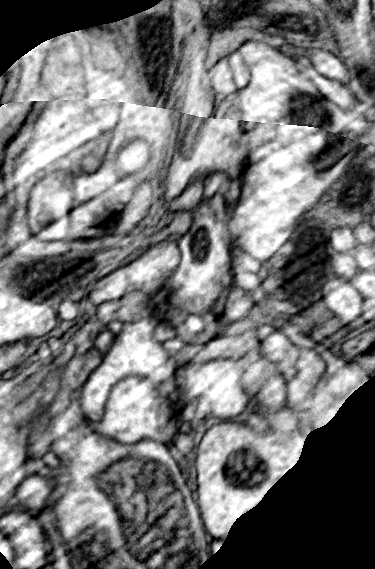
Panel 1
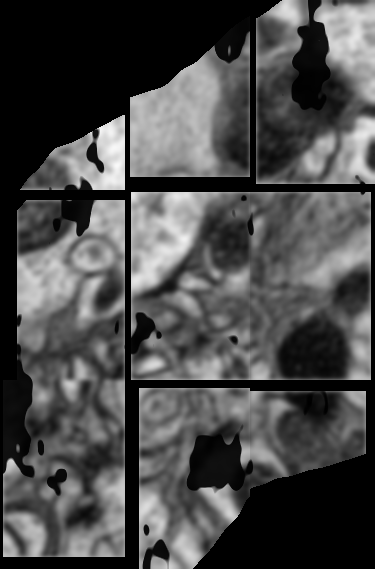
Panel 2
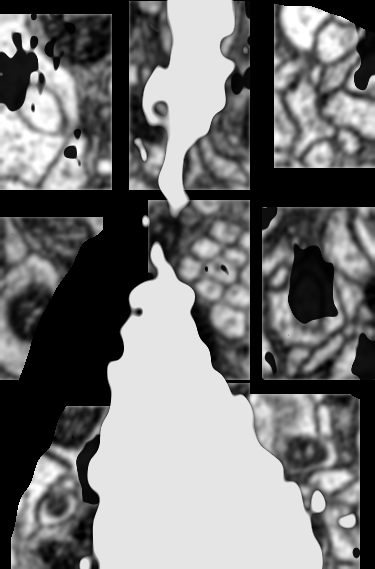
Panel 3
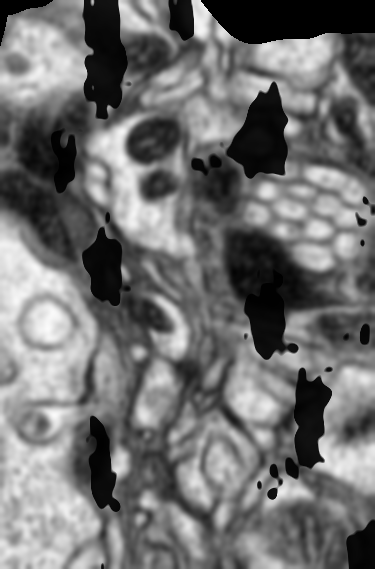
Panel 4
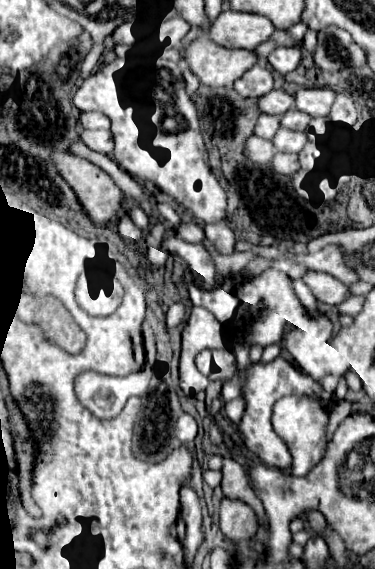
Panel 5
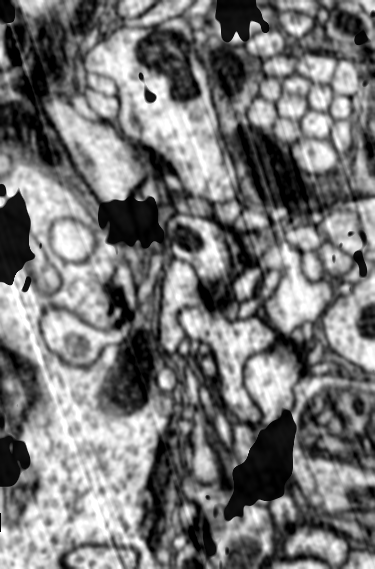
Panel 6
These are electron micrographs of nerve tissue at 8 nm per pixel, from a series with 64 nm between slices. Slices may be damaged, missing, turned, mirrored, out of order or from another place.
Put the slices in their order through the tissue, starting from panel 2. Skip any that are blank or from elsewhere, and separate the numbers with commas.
2, 3, 4, 5, 6, 1

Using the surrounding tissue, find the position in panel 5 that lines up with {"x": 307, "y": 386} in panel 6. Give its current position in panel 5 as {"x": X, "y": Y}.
{"x": 342, "y": 433}

